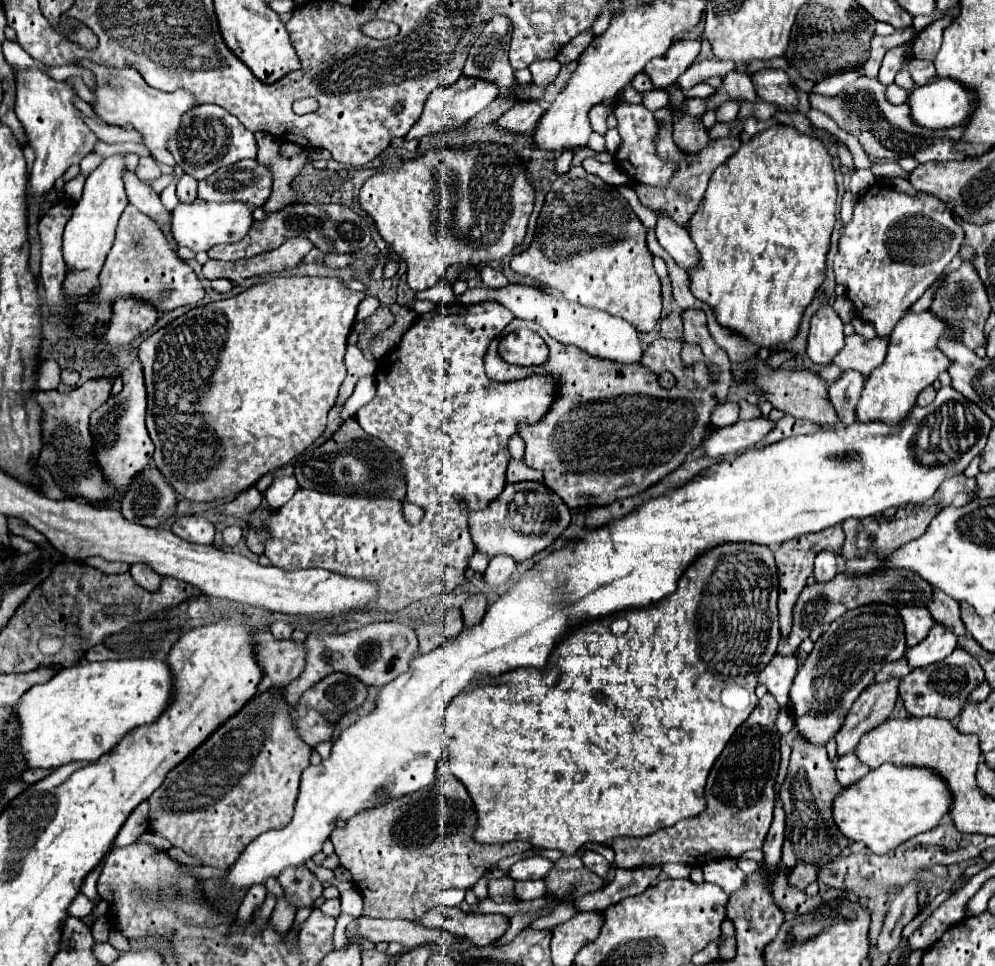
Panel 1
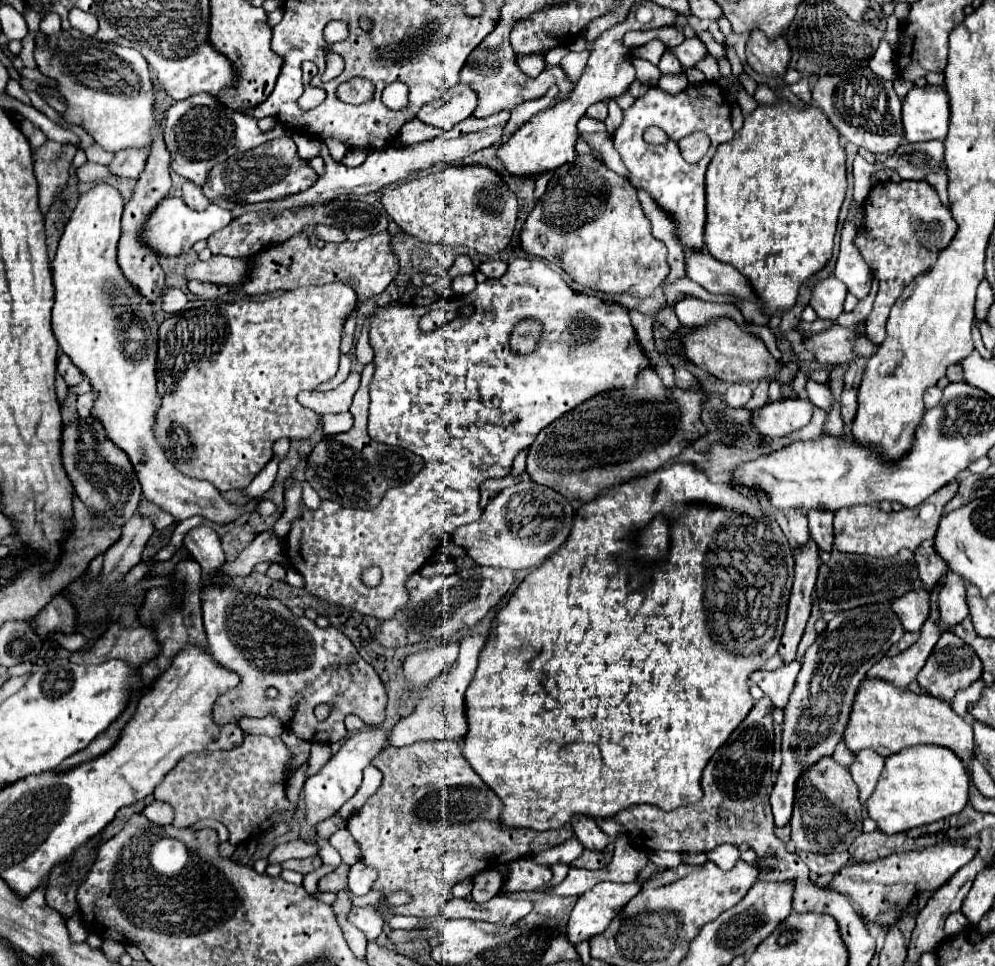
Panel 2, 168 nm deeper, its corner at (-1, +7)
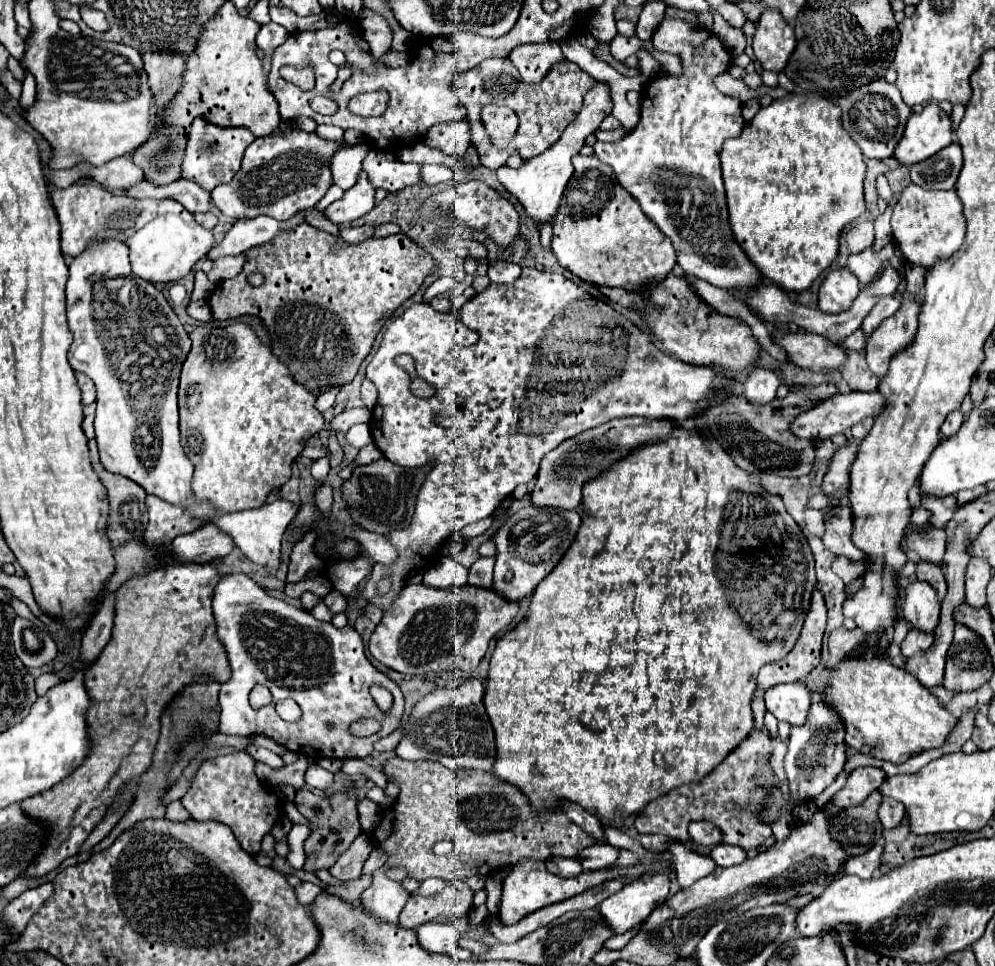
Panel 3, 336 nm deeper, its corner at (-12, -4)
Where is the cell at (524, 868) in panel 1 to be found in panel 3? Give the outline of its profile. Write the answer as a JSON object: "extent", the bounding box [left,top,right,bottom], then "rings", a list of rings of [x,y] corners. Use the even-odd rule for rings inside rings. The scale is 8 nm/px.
{"extent":[580,843,618,871],"rings":[[[594,843],[588,849],[584,849],[584,853],[580,853],[580,863],[584,867],[584,871],[602,871],[606,867],[610,867],[618,857],[618,849],[612,845],[600,845]]]}

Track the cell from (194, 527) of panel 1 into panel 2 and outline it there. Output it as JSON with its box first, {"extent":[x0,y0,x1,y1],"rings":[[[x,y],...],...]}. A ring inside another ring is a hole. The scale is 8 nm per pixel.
{"extent":[185,526,387,744],"rings":[[[197,526],[185,536],[185,548],[191,552],[191,556],[201,564],[201,578],[203,578],[203,622],[205,622],[205,632],[209,640],[209,650],[211,656],[217,660],[219,666],[235,672],[241,682],[237,688],[229,690],[227,694],[221,694],[213,706],[213,720],[223,726],[231,724],[233,720],[241,718],[265,718],[265,716],[277,716],[281,724],[291,730],[297,738],[303,738],[307,742],[321,742],[321,744],[333,744],[339,742],[347,736],[345,730],[345,716],[353,714],[359,716],[367,726],[377,726],[385,722],[385,706],[387,706],[387,692],[385,686],[379,678],[379,674],[373,670],[371,664],[367,664],[353,642],[335,626],[319,628],[313,620],[307,616],[295,616],[283,602],[277,598],[265,598],[257,594],[243,594],[239,590],[229,588],[229,584],[219,584],[219,572],[221,566],[225,564],[225,554],[219,542],[219,536],[207,528],[207,526]],[[267,688],[277,688],[279,694],[277,698],[267,698],[265,690]],[[317,704],[333,704],[333,712],[327,720],[319,722],[313,716],[313,710]]]}

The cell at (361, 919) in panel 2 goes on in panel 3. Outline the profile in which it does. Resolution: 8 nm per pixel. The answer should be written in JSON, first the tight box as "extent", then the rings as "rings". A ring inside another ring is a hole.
{"extent":[360,873,410,925],"rings":[[[374,873],[374,883],[362,893],[360,905],[380,923],[398,925],[398,915],[404,909],[410,893],[400,883],[388,879],[384,873]]]}

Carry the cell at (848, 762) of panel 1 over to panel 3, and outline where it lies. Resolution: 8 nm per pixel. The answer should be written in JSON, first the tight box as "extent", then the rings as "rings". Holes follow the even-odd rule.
{"extent":[878,797,904,829],"rings":[[[882,797],[882,805],[878,809],[878,817],[880,817],[880,823],[886,827],[886,829],[892,829],[896,827],[902,817],[904,817],[904,805],[896,799],[890,799],[890,797]]]}

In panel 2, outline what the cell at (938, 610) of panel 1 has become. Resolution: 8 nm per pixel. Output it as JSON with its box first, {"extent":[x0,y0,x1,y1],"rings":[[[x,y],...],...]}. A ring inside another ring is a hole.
{"extent":[913,540,947,588],"rings":[[[933,540],[921,542],[921,546],[917,546],[917,552],[913,552],[913,554],[915,554],[915,560],[917,560],[919,576],[927,584],[927,588],[931,588],[935,582],[941,582],[947,576],[945,562],[937,554]]]}

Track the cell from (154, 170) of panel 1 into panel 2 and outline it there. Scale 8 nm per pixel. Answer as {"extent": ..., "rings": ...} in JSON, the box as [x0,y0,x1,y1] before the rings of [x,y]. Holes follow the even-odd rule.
{"extent":[107,148,147,178],"rings":[[[127,148],[127,150],[115,152],[115,158],[111,160],[111,164],[107,168],[115,176],[137,178],[145,168],[145,160],[147,160],[147,150],[143,150],[143,148]]]}

